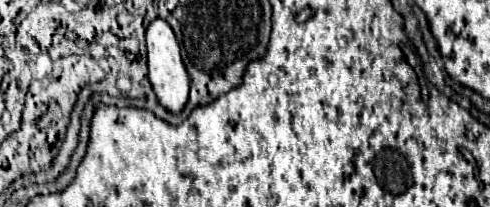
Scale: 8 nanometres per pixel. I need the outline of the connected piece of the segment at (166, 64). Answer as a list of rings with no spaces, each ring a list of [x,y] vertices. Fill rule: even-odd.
[[[155,19],[149,25],[149,29],[147,29],[147,55],[149,55],[149,81],[153,85],[153,91],[157,95],[159,105],[169,109],[171,113],[179,113],[185,107],[185,101],[189,99],[189,73],[185,71],[179,43],[177,43],[175,33],[167,21]]]

